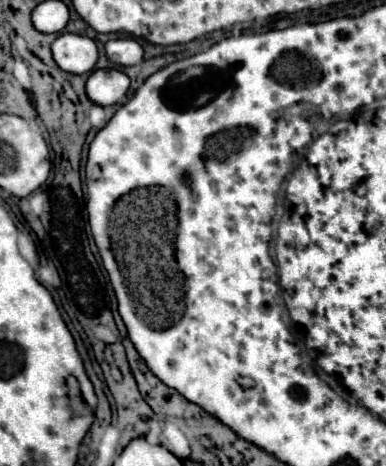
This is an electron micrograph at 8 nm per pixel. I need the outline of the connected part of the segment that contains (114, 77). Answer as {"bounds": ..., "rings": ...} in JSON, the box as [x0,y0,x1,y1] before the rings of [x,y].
{"bounds":[86,69,128,105],"rings":[[[96,69],[90,73],[86,81],[86,93],[98,105],[118,103],[126,95],[128,87],[128,75],[118,69]]]}

